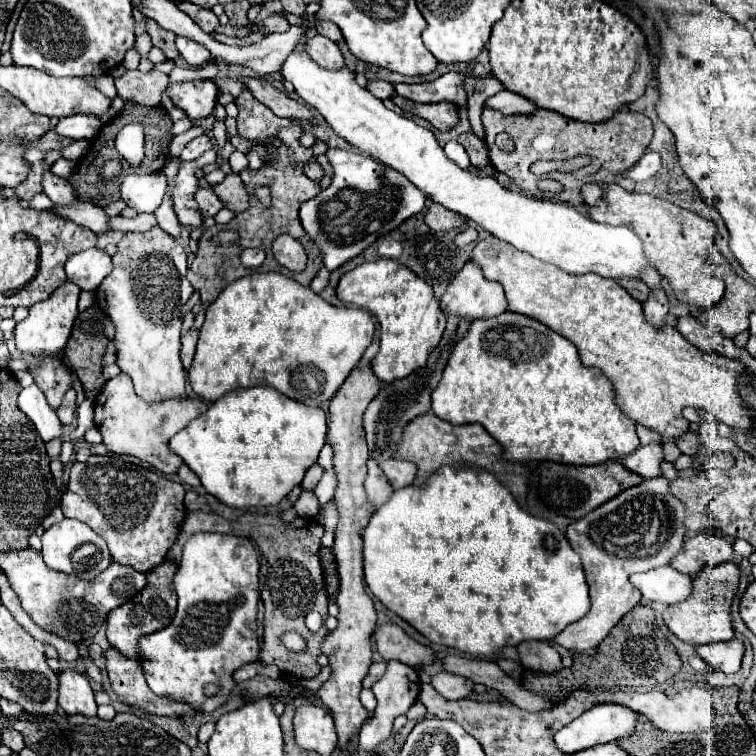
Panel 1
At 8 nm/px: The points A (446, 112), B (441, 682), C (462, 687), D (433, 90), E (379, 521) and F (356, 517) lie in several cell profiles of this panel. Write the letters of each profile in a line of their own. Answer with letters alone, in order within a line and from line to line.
A
B C
D
E
F

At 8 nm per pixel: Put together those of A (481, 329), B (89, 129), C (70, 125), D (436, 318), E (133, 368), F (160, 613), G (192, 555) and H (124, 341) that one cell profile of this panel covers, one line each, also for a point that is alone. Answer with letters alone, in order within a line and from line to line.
A
B C
D
E H
F
G

